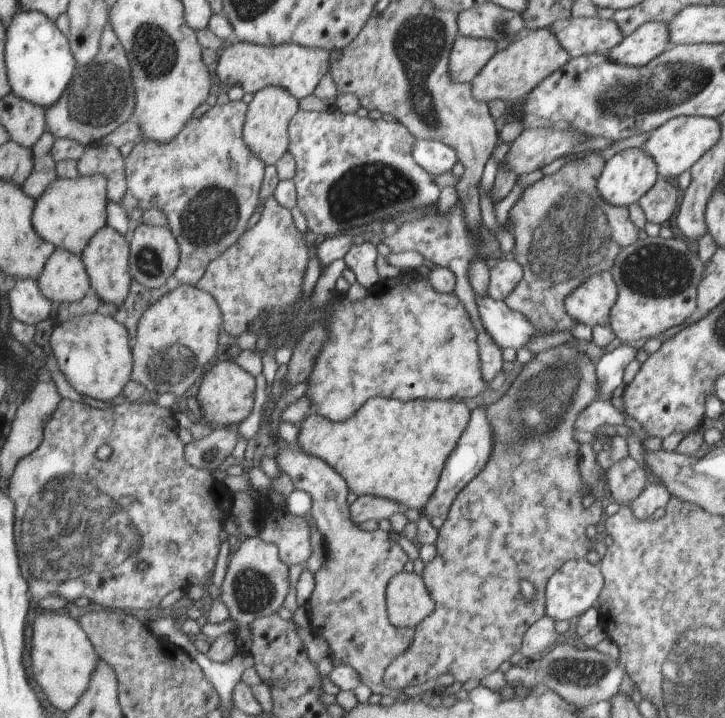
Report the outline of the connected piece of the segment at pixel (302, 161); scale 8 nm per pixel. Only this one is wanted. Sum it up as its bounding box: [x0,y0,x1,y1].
[290,107,438,236]

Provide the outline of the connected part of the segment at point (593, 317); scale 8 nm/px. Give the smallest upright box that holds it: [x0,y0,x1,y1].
[566,271,618,326]

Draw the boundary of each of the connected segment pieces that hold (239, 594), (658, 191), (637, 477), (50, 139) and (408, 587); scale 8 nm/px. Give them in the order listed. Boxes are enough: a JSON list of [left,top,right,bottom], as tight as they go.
[[219,536,288,627],[638,177,678,224],[608,456,648,505],[24,132,60,200],[386,571,435,630]]

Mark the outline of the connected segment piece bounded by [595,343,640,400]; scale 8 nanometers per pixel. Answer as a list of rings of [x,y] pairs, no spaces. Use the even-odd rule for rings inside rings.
[[[616,344],[613,348],[608,350],[605,355],[600,357],[597,363],[595,363],[596,378],[599,379],[599,397],[598,400],[610,400],[613,397],[613,393],[617,387],[622,384],[622,376],[624,369],[632,360],[636,358],[637,350],[640,345],[636,345],[634,348],[630,344]]]

